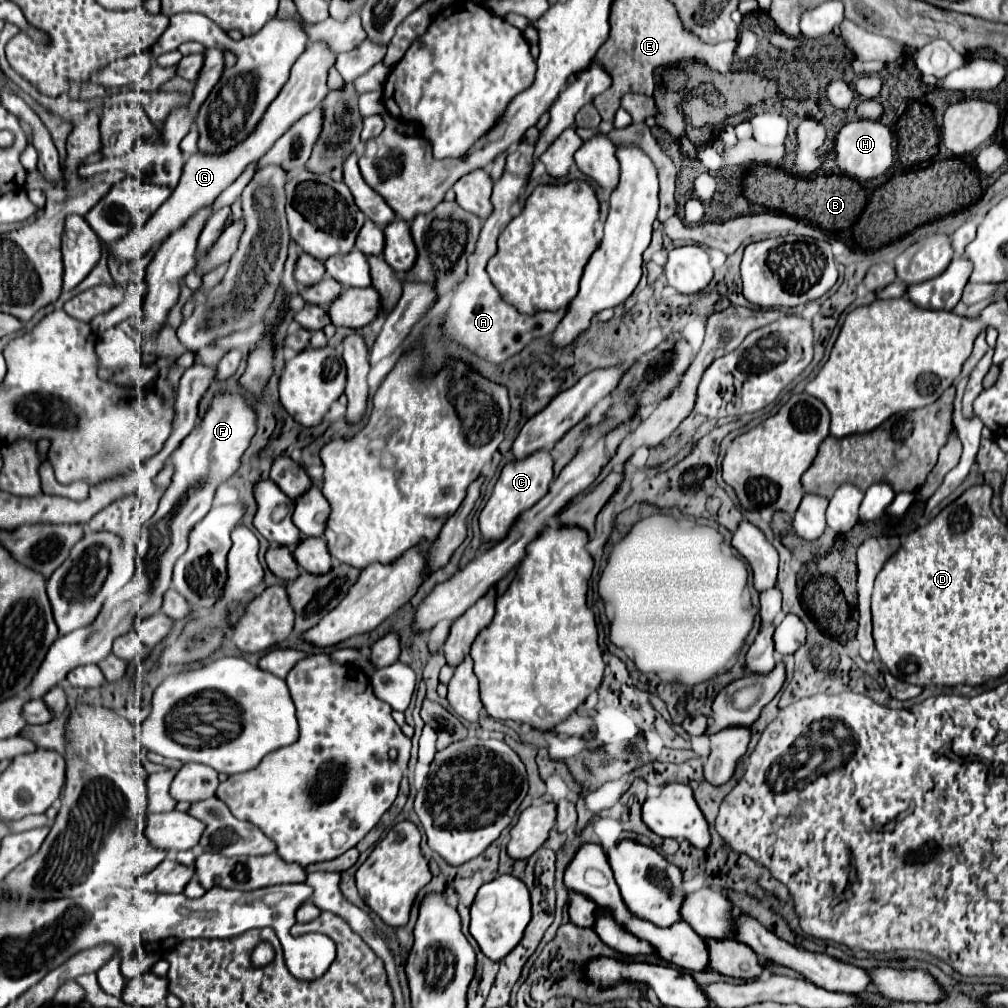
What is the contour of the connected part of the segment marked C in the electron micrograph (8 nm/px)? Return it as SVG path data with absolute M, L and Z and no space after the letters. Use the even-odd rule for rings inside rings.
M549 449L537 451L535 455L529 455L527 459L521 459L521 461L509 461L501 469L501 475L493 487L493 493L479 517L479 527L481 527L485 541L497 541L505 537L513 521L523 511L533 507L541 497L545 497L545 493L549 491L551 477L553 477L553 455Z

